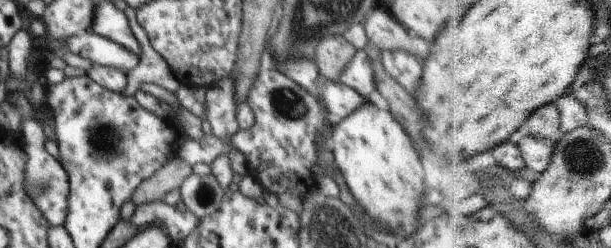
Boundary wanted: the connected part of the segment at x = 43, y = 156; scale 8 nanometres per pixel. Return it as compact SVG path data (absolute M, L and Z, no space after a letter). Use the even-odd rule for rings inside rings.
M27 119L22 124L22 143L27 151L27 164L25 165L25 188L30 199L39 207L42 215L48 220L51 227L63 225L68 213L68 196L70 193L70 182L67 171L63 165L56 160L45 149L45 141L48 134L41 119Z

